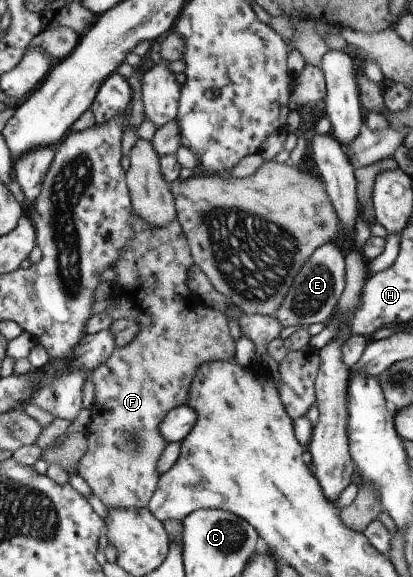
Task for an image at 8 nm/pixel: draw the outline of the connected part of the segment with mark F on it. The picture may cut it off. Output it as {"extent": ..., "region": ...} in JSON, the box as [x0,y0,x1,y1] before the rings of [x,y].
{"extent":[76,215,235,509],"region":[[[134,215],[134,221],[130,221],[130,227],[132,227],[132,237],[126,241],[126,245],[122,247],[122,253],[118,253],[118,261],[114,265],[114,273],[116,273],[116,279],[111,282],[111,296],[109,297],[110,303],[106,307],[106,315],[110,315],[112,320],[120,320],[121,318],[130,318],[138,323],[138,333],[136,337],[123,347],[118,347],[106,361],[101,365],[98,365],[90,374],[89,380],[92,382],[94,389],[94,404],[92,405],[90,412],[90,423],[84,430],[86,439],[86,452],[78,461],[76,468],[77,473],[84,479],[84,482],[90,487],[90,492],[96,496],[100,502],[106,507],[106,509],[142,509],[146,508],[154,489],[156,488],[160,473],[156,473],[156,461],[160,457],[160,453],[166,449],[166,439],[162,439],[162,435],[158,433],[160,429],[160,421],[163,421],[170,409],[176,409],[186,403],[188,399],[188,393],[190,393],[190,383],[192,383],[192,377],[194,373],[198,371],[198,367],[202,367],[205,363],[212,363],[212,361],[228,361],[228,359],[234,358],[235,354],[235,342],[230,337],[228,331],[228,321],[225,319],[224,314],[216,309],[212,309],[209,306],[205,306],[200,299],[188,299],[185,296],[190,295],[189,290],[186,287],[186,271],[188,267],[193,265],[190,251],[182,233],[182,229],[178,223],[174,220],[170,225],[164,225],[164,227],[150,227],[148,223],[142,223],[140,217]]]}

